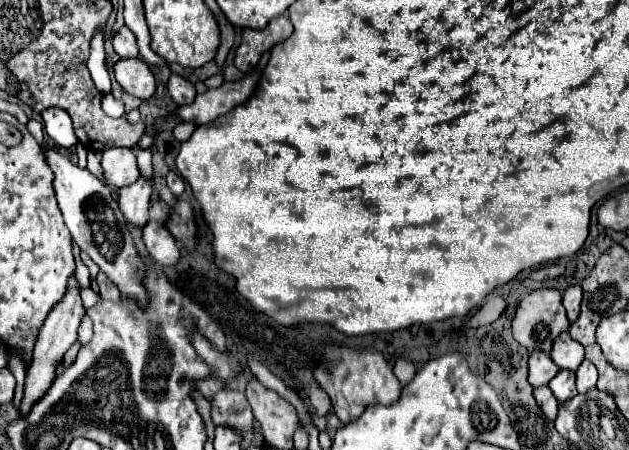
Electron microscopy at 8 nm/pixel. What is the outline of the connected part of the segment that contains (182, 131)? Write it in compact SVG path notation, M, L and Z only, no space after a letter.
M178 123L178 125L174 127L174 131L172 131L172 133L174 133L174 137L182 143L182 141L186 141L186 139L192 135L194 127L196 127L194 123Z

